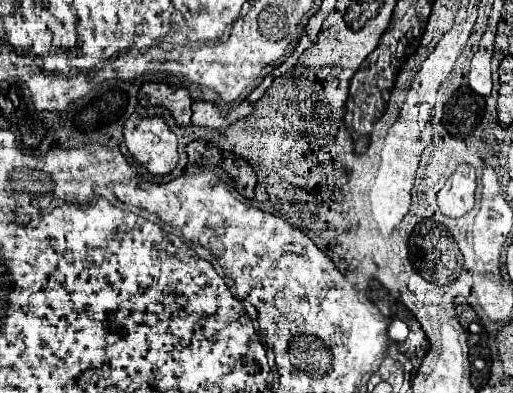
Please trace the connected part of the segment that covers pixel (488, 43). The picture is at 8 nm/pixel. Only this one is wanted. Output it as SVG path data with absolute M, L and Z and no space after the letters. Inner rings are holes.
M483 34L479 50L475 52L475 56L471 60L469 84L481 96L489 96L491 94L491 86L493 86L493 82L491 82L491 56L493 56L493 48L495 48L495 36Z

